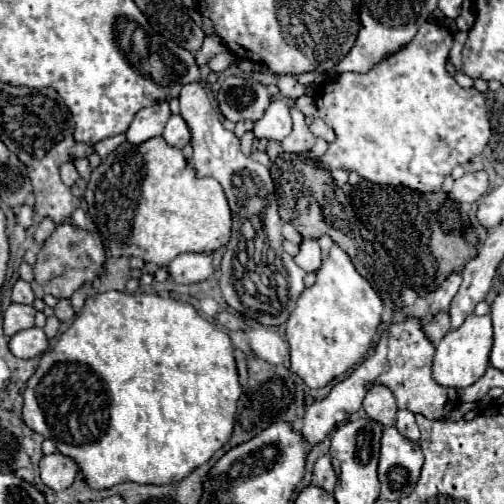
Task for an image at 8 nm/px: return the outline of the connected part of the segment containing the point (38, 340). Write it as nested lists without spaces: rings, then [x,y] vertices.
[[[39,327],[19,331],[9,341],[11,353],[21,359],[31,359],[31,357],[43,355],[47,351],[47,347],[49,347],[49,339],[45,337],[43,329],[39,329]]]

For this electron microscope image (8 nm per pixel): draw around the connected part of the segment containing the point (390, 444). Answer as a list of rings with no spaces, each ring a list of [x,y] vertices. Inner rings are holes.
[[[385,427],[379,459],[381,497],[399,501],[411,495],[419,479],[423,461],[423,451],[417,443],[405,439],[395,427]]]

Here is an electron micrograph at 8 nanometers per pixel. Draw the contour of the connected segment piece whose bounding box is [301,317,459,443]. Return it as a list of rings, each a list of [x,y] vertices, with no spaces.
[[[407,317],[403,323],[389,325],[389,329],[381,333],[381,339],[375,347],[373,357],[363,361],[359,367],[355,367],[353,373],[349,375],[349,379],[343,379],[337,385],[333,385],[333,389],[329,391],[329,395],[323,401],[313,403],[305,411],[305,425],[301,429],[305,441],[319,443],[339,423],[345,423],[351,417],[351,413],[357,413],[361,409],[365,393],[375,383],[383,383],[393,391],[399,409],[409,409],[413,413],[421,413],[427,419],[447,417],[459,405],[459,395],[455,389],[441,387],[439,383],[433,381],[433,377],[431,377],[433,351],[435,351],[435,345],[429,341],[427,333],[423,331],[419,317]]]

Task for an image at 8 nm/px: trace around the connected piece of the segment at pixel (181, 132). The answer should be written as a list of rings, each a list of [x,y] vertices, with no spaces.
[[[171,115],[171,119],[165,125],[163,139],[169,145],[179,147],[179,149],[183,149],[191,141],[191,131],[189,131],[189,127],[187,127],[187,123],[185,123],[185,119],[181,115]]]

